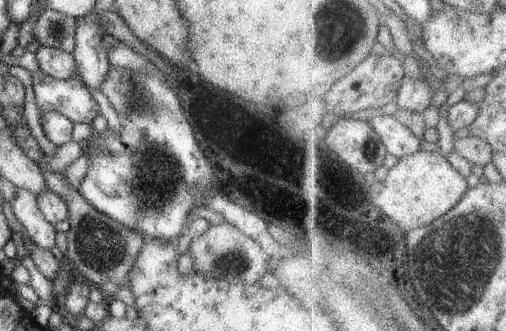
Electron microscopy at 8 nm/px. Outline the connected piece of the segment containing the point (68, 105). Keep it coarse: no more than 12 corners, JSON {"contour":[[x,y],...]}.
{"contour":[[39,70],[32,90],[42,113],[88,125],[101,114],[79,76]]}

